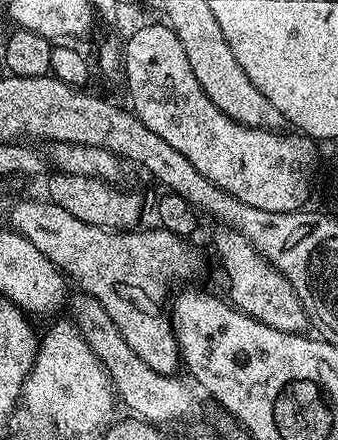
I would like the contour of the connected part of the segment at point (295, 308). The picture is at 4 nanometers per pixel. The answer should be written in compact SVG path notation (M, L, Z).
M219 228L218 233L218 265L226 276L226 293L231 305L246 313L252 319L264 323L268 327L276 327L281 333L302 333L308 325L308 318L296 291L292 291L292 283L284 279L284 275L276 268L267 263L262 256L240 235L235 229Z

